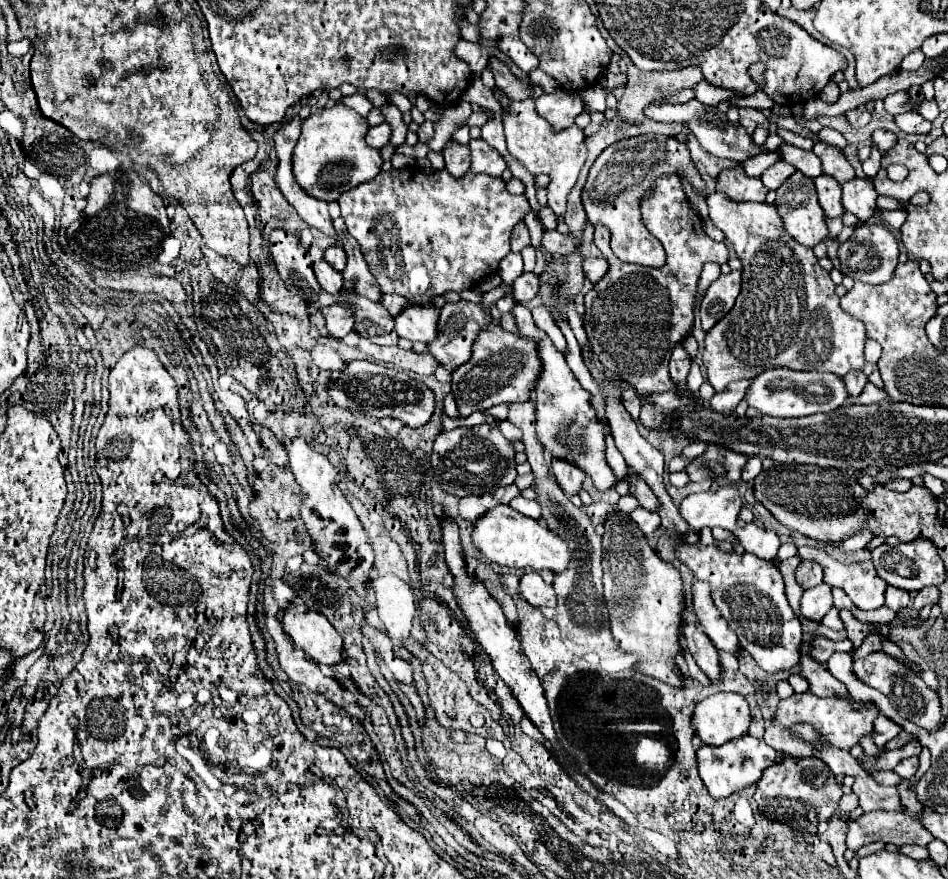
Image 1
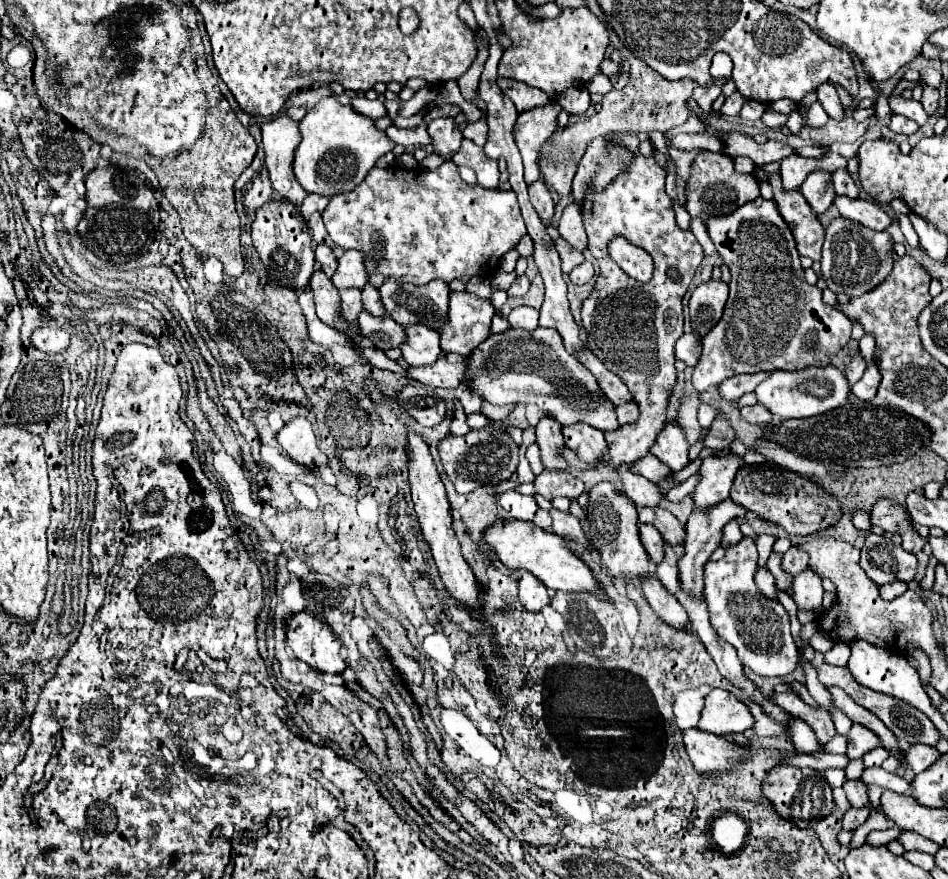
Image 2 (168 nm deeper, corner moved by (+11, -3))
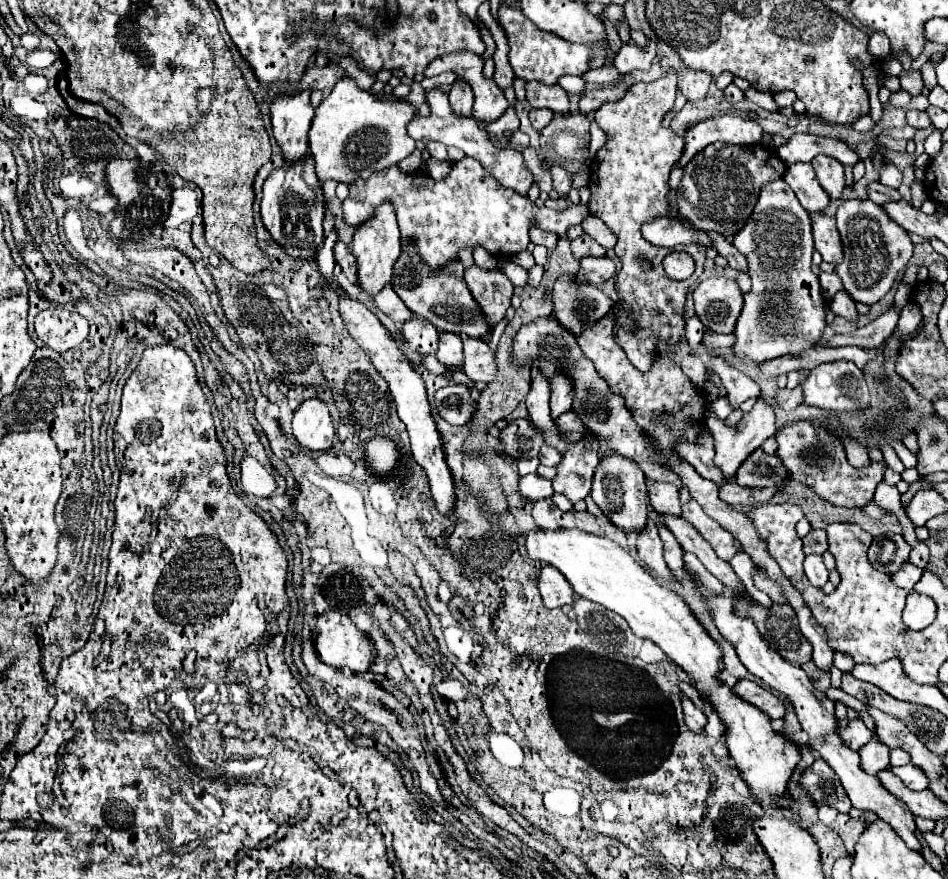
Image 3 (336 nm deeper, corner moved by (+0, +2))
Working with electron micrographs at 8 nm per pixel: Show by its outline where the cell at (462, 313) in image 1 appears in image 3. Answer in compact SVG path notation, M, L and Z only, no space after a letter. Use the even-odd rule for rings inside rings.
M475 264L465 270L465 280L473 298L485 312L487 320L491 324L497 324L511 306L513 296L511 280L501 270L485 270Z

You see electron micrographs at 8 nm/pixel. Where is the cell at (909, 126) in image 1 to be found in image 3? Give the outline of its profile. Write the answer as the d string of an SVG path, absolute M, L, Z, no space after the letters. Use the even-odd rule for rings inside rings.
M909 110L907 112L907 124L913 126L913 128L929 128L931 126L931 120L925 112L919 112L919 110Z

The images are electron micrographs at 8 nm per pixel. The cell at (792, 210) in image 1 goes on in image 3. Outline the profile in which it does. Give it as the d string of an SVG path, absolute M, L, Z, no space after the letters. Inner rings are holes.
M811 214L811 222L813 222L815 250L821 252L825 262L837 266L843 260L843 244L835 226L835 218L825 214Z

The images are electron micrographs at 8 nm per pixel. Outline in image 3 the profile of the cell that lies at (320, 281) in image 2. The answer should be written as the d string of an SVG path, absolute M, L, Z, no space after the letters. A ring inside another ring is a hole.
M343 296L339 310L341 310L341 316L347 324L347 330L351 332L355 342L365 350L365 354L373 360L375 368L383 374L383 378L389 384L389 390L391 390L393 400L397 404L399 418L407 426L407 432L409 432L409 438L411 438L413 458L429 476L431 496L435 500L437 510L441 514L451 514L451 510L453 510L453 476L451 476L451 470L445 462L445 454L443 454L443 448L441 448L441 436L439 436L437 424L431 416L431 406L429 406L429 400L427 400L427 390L425 390L423 378L415 372L411 362L403 356L403 352L397 348L395 340L391 338L391 334L385 330L385 326L379 322L379 318L371 310L367 310L361 302L349 300L347 296Z

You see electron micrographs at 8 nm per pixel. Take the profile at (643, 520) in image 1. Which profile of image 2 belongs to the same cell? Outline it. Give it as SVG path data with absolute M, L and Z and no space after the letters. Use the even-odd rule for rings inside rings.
M640 523L640 539L642 539L642 545L644 545L646 553L650 555L650 559L654 563L660 563L662 561L662 545L664 545L664 539L658 533L658 529L654 525L642 525Z

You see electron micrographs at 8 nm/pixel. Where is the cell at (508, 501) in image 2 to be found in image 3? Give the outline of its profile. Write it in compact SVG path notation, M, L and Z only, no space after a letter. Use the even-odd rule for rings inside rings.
M537 472L523 476L519 482L519 490L525 498L529 498L533 502L537 502L539 498L553 496L552 481L541 478Z

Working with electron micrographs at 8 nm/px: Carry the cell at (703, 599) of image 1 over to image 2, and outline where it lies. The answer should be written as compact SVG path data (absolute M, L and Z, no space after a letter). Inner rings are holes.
M722 501L720 505L712 507L712 509L706 509L706 511L698 511L694 509L692 515L688 517L688 523L686 523L686 539L684 539L684 555L680 557L678 561L678 579L680 579L680 587L682 591L686 591L688 595L700 599L702 597L702 589L704 589L704 583L702 583L702 575L704 575L704 563L710 559L712 551L720 547L720 541L722 541L722 529L724 525L732 519L732 517L744 517L744 509L732 501Z

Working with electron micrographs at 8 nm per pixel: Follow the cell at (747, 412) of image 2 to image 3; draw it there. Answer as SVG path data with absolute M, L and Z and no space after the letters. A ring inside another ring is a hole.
M801 386L789 390L789 388L783 388L779 394L775 394L775 400L779 402L779 406L787 412L791 412L795 406L799 406L803 402L803 390Z

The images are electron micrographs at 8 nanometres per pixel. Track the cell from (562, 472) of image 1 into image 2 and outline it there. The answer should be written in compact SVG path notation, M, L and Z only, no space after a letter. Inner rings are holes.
M542 417L536 425L536 443L540 447L540 461L544 469L568 469L568 465L564 465L564 457L560 457L560 449L564 449L560 433L562 425L554 417Z

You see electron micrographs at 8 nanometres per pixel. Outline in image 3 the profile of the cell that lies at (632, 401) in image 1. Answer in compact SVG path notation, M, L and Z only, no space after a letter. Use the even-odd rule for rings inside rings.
M701 432L697 444L679 444L679 454L699 474L703 474L703 478L715 482L719 488L723 486L723 472L719 472L719 468L715 468L715 464L713 464L715 448L713 448L713 436L711 434Z

